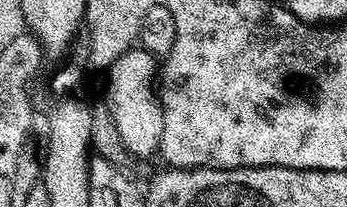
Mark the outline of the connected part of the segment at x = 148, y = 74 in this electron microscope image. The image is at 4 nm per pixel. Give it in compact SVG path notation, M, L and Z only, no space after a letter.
M140 46L120 54L105 69L106 97L104 103L116 122L117 133L131 157L154 156L164 130L164 114L159 89L156 87L156 58Z

